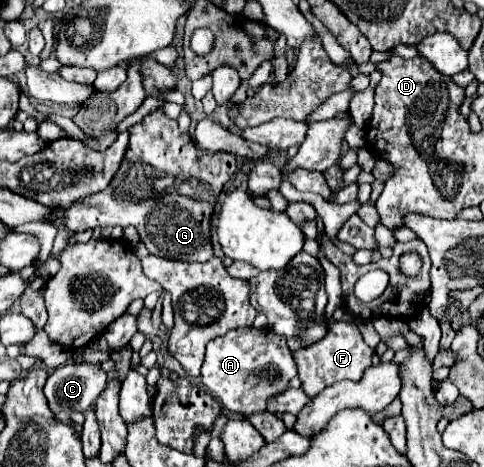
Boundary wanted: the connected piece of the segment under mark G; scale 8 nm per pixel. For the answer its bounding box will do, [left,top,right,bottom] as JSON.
[50,109,236,263]

